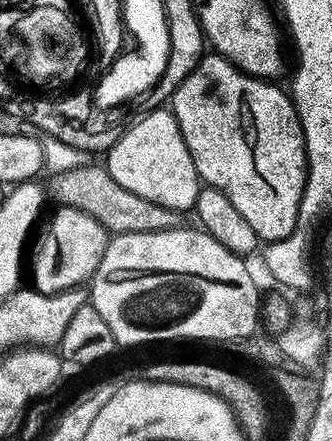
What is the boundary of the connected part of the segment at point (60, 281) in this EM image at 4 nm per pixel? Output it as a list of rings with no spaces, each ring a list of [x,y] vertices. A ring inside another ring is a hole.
[[[79,208],[57,209],[59,212],[50,220],[46,233],[34,248],[34,280],[32,286],[44,294],[56,294],[69,288],[85,285],[100,266],[108,243],[108,233],[104,225],[96,222],[94,216],[84,214]]]

